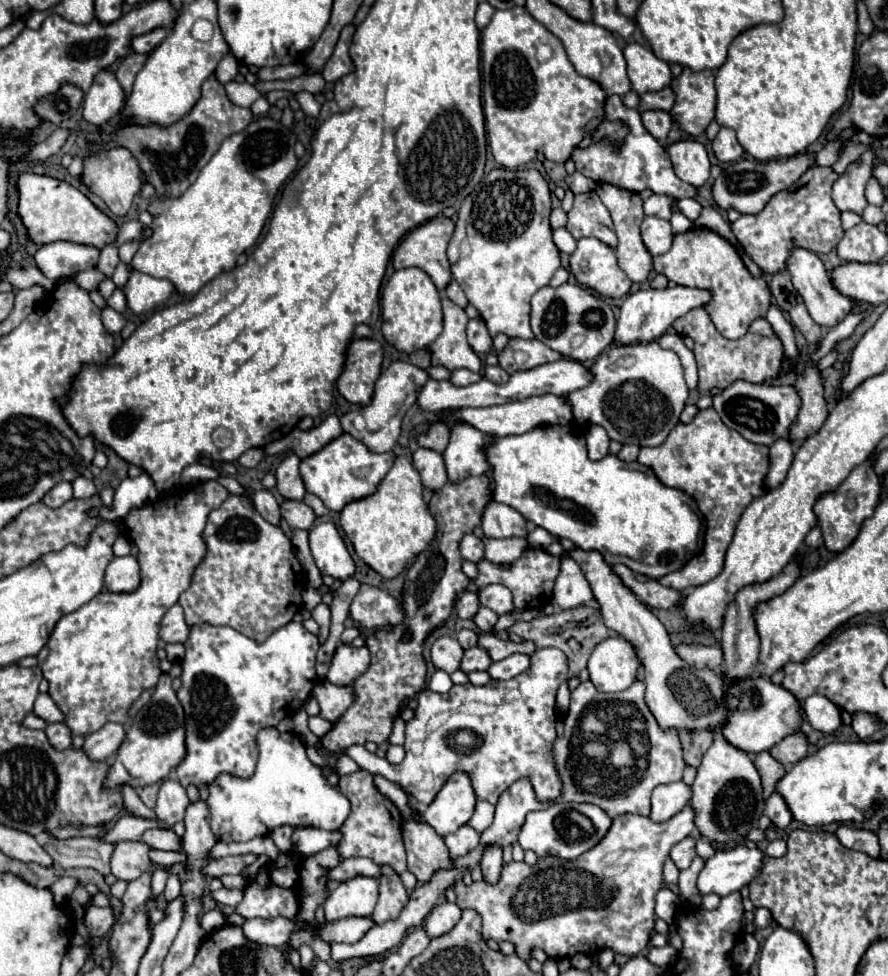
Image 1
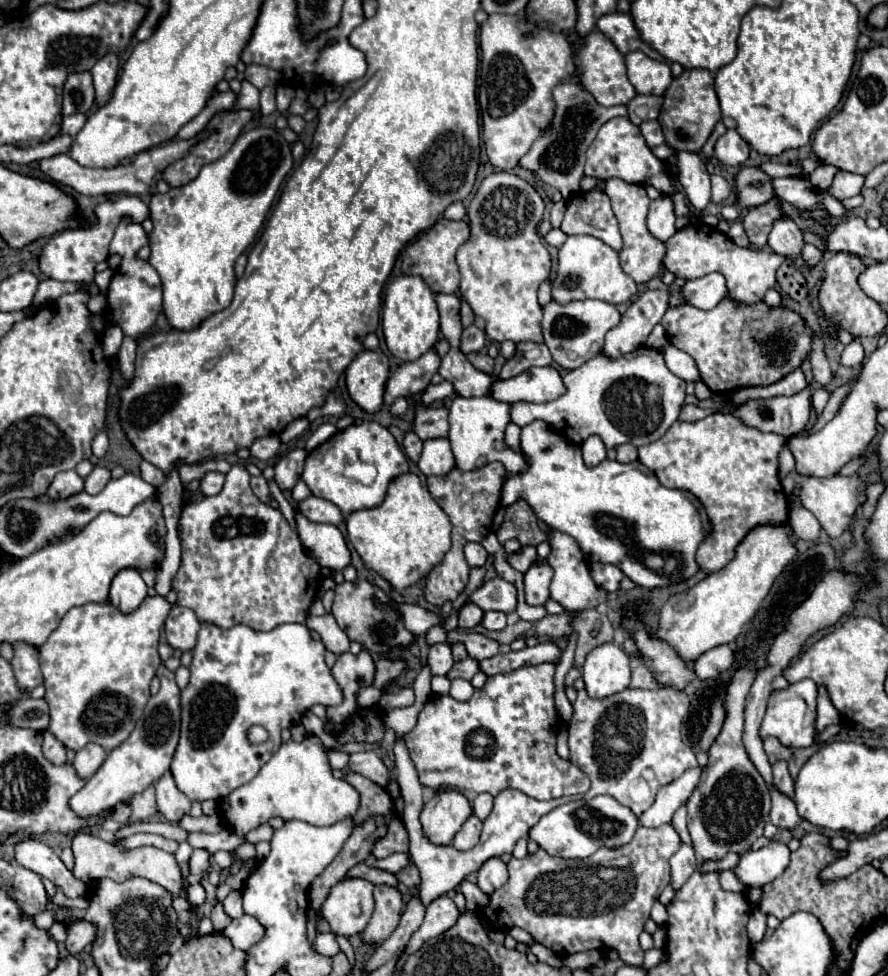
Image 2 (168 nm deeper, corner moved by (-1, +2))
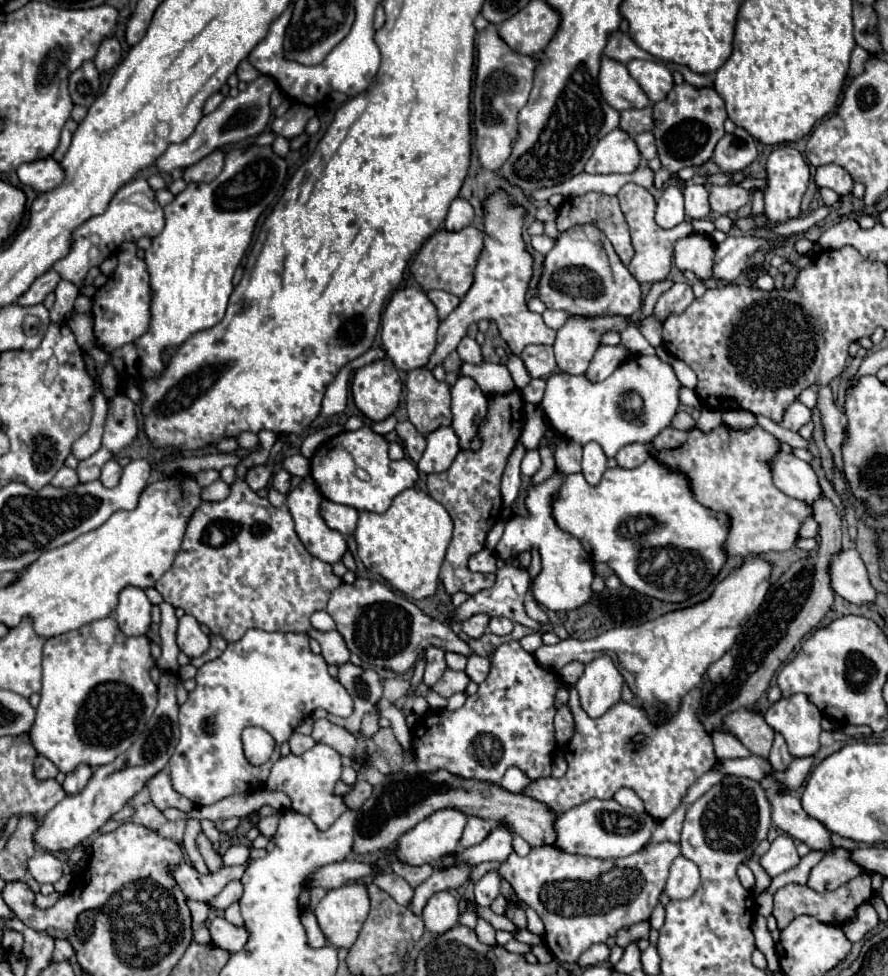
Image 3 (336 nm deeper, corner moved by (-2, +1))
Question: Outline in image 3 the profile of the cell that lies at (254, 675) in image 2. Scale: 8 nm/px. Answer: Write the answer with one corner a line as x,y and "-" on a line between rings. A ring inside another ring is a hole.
249,629
249,631
243,635
243,639
235,641
235,643
229,643
227,649
223,651
223,655
221,655
219,659
205,663
205,665
197,671
197,677
195,677
195,679
197,679
195,691
191,691
189,697
187,697
187,701
179,707
181,739
179,739
179,743
177,743
177,747
175,747
175,753
173,753
173,757
171,757
173,763
169,761
169,775
171,775
171,767
173,767
173,789
175,789
177,793
185,795
187,799
191,799
197,807
213,805
213,803
221,801
223,797
229,797
229,795
235,795
235,793
245,793
245,791
259,791
259,789
263,789
265,779
269,777
271,765
279,759
279,747
291,737
291,733
295,731
295,727
297,727
305,717
309,717
317,707
323,707
323,709
329,711
331,715
339,715
339,717
349,717
349,715
353,713
353,701
349,699
349,693
345,691
345,687
341,687
341,683
339,683
337,679
329,677
325,659
323,659
321,655
313,655
313,653
311,653
311,649
309,649
309,635
307,635
307,633
267,633
267,631
261,631
261,629
-
251,725
263,727
263,729
269,731
269,733
275,737
275,741
277,741
277,747
275,747
273,757
271,757
265,765
259,765
259,767
253,767
253,765
249,765
249,763
245,761
243,747
241,747
241,731
243,731
245,727
251,727

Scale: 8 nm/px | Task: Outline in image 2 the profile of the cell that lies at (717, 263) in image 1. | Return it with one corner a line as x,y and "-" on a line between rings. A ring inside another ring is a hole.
696,222
684,226
666,242
664,268
670,270
676,278
684,280
694,280
710,272
720,272
726,278
728,298
736,298
736,302
748,306
748,302
762,302
766,290
776,286
776,270
785,260
784,256
778,256
768,250
740,248
718,228
712,228
704,222

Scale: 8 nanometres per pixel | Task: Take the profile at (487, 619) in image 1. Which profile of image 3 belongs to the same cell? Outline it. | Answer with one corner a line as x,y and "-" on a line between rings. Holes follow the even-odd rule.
491,617
489,631
495,635
509,635
509,631
513,631
513,621
505,617

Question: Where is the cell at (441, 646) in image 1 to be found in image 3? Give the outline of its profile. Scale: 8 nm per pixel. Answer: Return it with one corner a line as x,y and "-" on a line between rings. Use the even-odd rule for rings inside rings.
429,647
425,651
425,675
423,675
423,683
427,687
431,687
433,683
437,683
437,679
441,679
441,675
445,673
447,665
445,665
445,653
437,647

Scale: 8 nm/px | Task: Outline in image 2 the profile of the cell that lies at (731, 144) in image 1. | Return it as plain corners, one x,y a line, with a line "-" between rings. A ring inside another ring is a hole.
726,130
726,134
718,138
714,148
714,156
726,166
744,164
748,160
748,154
750,154
750,146
740,138
736,130

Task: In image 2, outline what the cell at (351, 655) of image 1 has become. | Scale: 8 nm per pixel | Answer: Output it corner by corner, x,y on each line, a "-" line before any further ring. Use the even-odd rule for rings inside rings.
362,650
358,656
344,652
332,666
332,676
336,678
336,684
344,694
344,702
340,706
328,708
326,714
334,722
342,724
354,710
358,710
356,704
358,688
370,686
374,680
374,658
368,650

